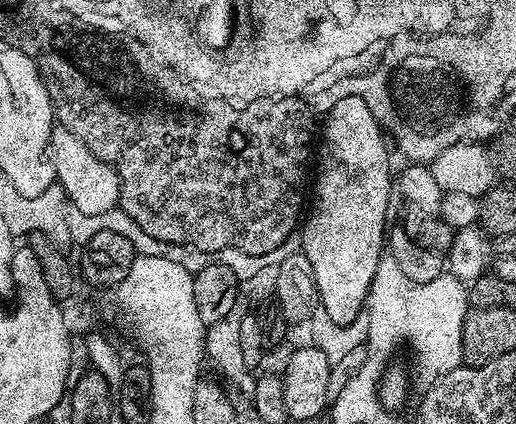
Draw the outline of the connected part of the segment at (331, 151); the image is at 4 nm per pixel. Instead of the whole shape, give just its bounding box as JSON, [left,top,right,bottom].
[300,96,392,323]

